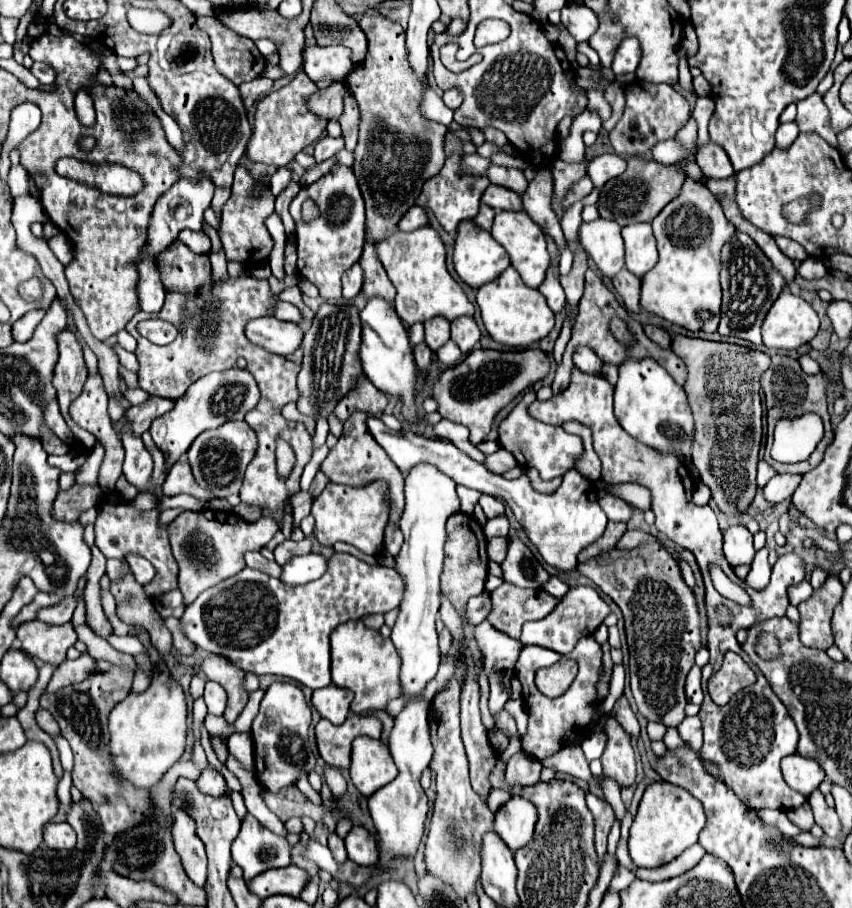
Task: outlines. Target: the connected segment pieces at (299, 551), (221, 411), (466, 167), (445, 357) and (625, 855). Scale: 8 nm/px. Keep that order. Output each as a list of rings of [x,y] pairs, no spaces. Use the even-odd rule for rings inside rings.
[[[287,539],[287,541],[283,541],[281,545],[277,545],[273,553],[275,553],[275,561],[277,561],[279,565],[283,565],[283,563],[289,561],[291,557],[307,555],[309,551],[311,551],[311,541],[309,541],[309,539],[303,539],[301,543],[295,543],[295,541]]]
[[[233,367],[197,379],[187,389],[185,397],[177,399],[175,407],[169,413],[157,417],[157,421],[153,421],[149,429],[155,445],[165,453],[165,473],[171,469],[171,465],[179,461],[183,453],[187,453],[187,449],[191,447],[193,439],[199,433],[203,433],[205,429],[215,429],[231,419],[243,419],[245,413],[257,405],[257,401],[259,401],[259,387],[247,369]]]
[[[461,155],[461,171],[467,175],[485,175],[485,169],[489,167],[489,159],[483,159],[481,155]]]
[[[449,339],[449,341],[437,351],[437,357],[439,357],[439,361],[445,363],[447,367],[453,367],[453,365],[457,365],[457,363],[461,361],[463,353],[461,353],[461,349]]]
[[[622,838],[620,839],[619,845],[617,847],[616,855],[619,864],[626,866],[626,868],[632,871],[633,873],[637,870],[637,867],[633,864],[629,856],[626,840]]]

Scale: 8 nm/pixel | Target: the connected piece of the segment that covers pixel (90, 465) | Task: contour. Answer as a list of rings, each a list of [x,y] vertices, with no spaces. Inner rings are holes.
[[[97,441],[93,451],[89,453],[87,461],[75,471],[75,485],[97,487],[99,485],[99,467],[103,463],[103,457],[105,457],[105,447],[101,445],[101,441]]]

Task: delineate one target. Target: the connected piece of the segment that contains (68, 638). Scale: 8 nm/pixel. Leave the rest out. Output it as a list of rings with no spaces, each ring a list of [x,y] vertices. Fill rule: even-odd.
[[[27,621],[17,627],[17,639],[23,651],[43,663],[59,665],[65,661],[67,649],[77,641],[77,633],[71,623],[47,625],[43,621]]]

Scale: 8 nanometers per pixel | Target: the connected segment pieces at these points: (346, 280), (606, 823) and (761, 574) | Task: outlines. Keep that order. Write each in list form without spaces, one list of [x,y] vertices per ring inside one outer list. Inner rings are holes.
[[[353,265],[349,269],[349,273],[345,273],[343,277],[343,297],[345,299],[355,299],[357,293],[363,287],[363,271],[359,265]]]
[[[587,793],[587,807],[595,817],[595,849],[599,855],[599,865],[603,865],[607,853],[607,835],[615,823],[615,813],[607,801],[595,797],[593,793]]]
[[[763,548],[755,553],[755,559],[751,563],[751,571],[749,571],[745,581],[749,581],[749,585],[753,585],[755,589],[763,589],[763,587],[767,587],[770,581],[771,571],[772,567],[768,561],[768,550]]]

